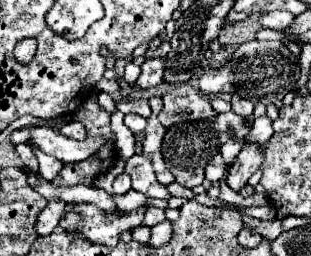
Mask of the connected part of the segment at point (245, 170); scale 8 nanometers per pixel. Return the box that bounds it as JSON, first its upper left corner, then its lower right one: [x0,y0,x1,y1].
[226,145,262,193]

